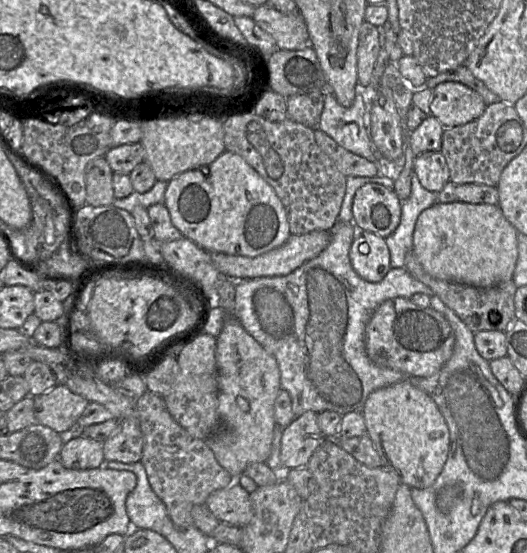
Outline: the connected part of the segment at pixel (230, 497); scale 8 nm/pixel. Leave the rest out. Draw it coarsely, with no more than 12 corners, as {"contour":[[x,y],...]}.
{"contour":[[237,482],[209,495],[220,522],[246,526],[250,494]]}

